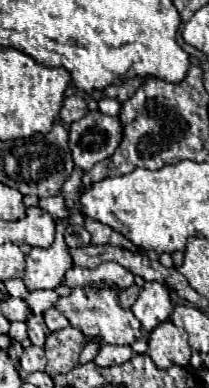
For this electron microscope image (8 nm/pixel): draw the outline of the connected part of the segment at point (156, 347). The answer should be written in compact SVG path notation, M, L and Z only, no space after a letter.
M172 321L160 323L148 337L146 355L152 357L158 369L170 369L172 365L186 367L192 355L186 331L178 329Z

